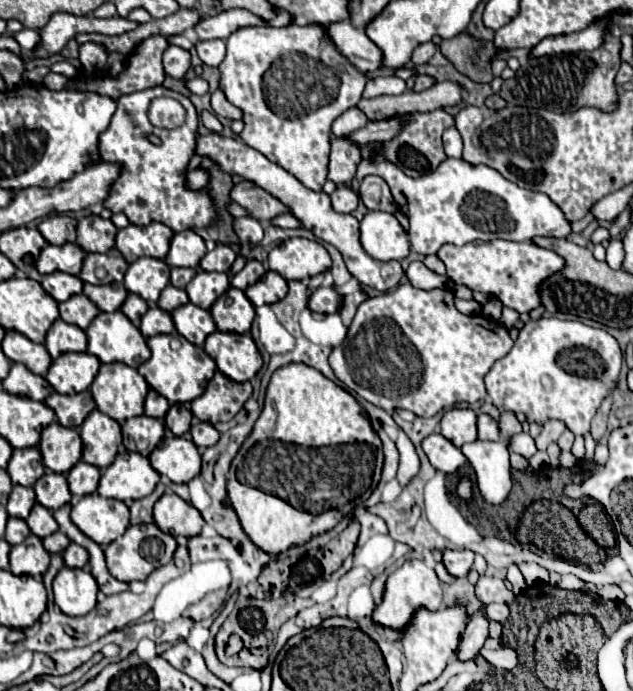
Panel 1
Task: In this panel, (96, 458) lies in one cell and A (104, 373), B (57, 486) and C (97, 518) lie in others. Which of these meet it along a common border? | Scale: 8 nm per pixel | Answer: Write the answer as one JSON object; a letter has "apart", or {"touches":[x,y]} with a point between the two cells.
{"A":{"touches":[108,416]},"B":"apart","C":"apart"}

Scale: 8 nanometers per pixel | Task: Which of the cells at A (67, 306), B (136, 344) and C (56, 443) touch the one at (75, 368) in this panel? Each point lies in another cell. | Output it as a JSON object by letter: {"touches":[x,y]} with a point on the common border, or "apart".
{"A":"apart","B":{"touches":[94,356]},"C":"apart"}

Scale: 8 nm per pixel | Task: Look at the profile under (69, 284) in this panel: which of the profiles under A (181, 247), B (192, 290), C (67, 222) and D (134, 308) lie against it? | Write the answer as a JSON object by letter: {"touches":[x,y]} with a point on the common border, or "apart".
{"A":"apart","B":"apart","C":"apart","D":"apart"}

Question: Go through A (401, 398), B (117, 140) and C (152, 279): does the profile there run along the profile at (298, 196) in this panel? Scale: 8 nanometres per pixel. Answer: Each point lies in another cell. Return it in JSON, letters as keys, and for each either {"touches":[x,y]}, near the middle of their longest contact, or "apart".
{"A":{"touches":[390,289]},"B":{"touches":[195,144]},"C":"apart"}

